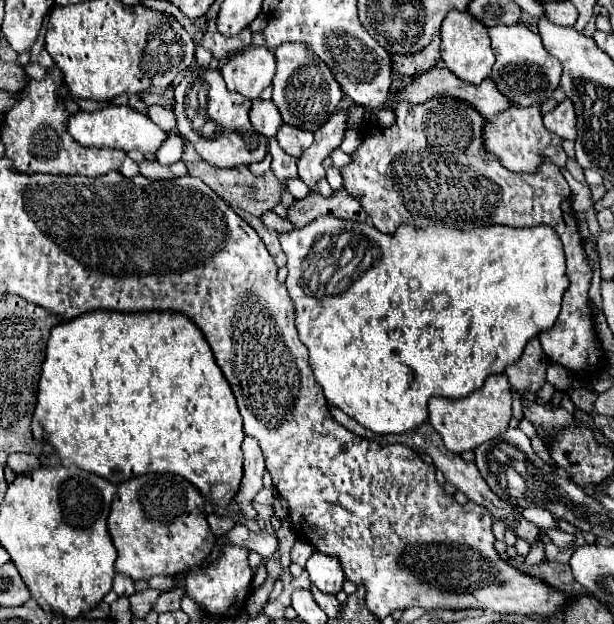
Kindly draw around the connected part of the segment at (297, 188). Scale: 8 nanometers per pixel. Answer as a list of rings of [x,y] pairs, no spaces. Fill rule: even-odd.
[[[299,177],[287,179],[287,181],[285,181],[285,185],[287,185],[287,189],[291,191],[291,195],[293,195],[295,199],[303,199],[303,197],[307,197],[307,195],[309,195],[307,185],[305,185],[305,183],[303,183]]]

